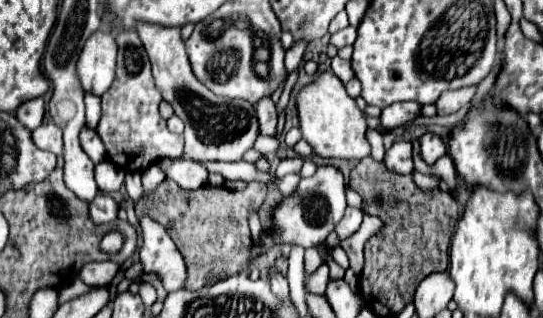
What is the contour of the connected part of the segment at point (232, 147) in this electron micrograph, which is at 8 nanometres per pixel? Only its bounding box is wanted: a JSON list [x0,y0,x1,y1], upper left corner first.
[136,24,260,162]

